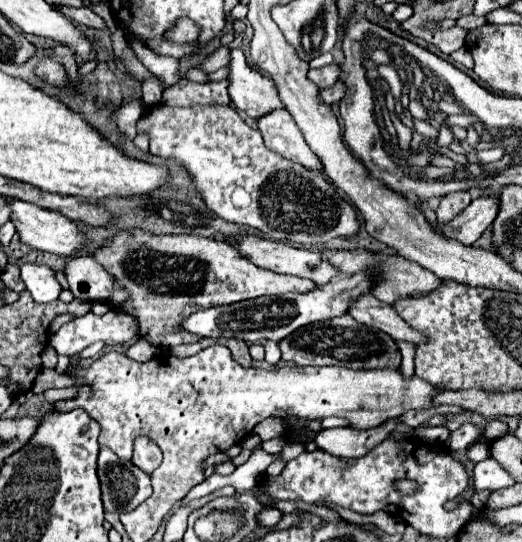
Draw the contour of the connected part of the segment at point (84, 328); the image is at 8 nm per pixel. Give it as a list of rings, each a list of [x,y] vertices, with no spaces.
[[[110,310],[106,316],[88,312],[66,322],[50,336],[48,344],[58,355],[76,356],[94,342],[102,340],[106,344],[126,344],[134,336],[138,336],[138,324],[132,316],[120,310]]]

